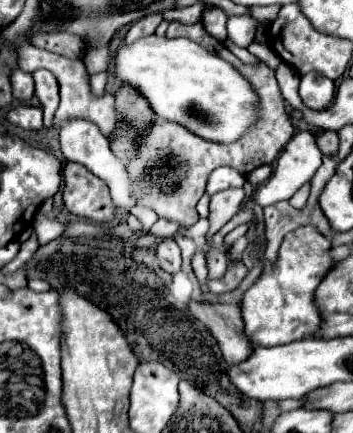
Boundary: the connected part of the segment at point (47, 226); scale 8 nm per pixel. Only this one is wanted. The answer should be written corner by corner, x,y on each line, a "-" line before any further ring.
39,211
34,221
34,231
38,232
37,239
40,245
45,245
59,237
61,237
65,225
48,219
44,212

